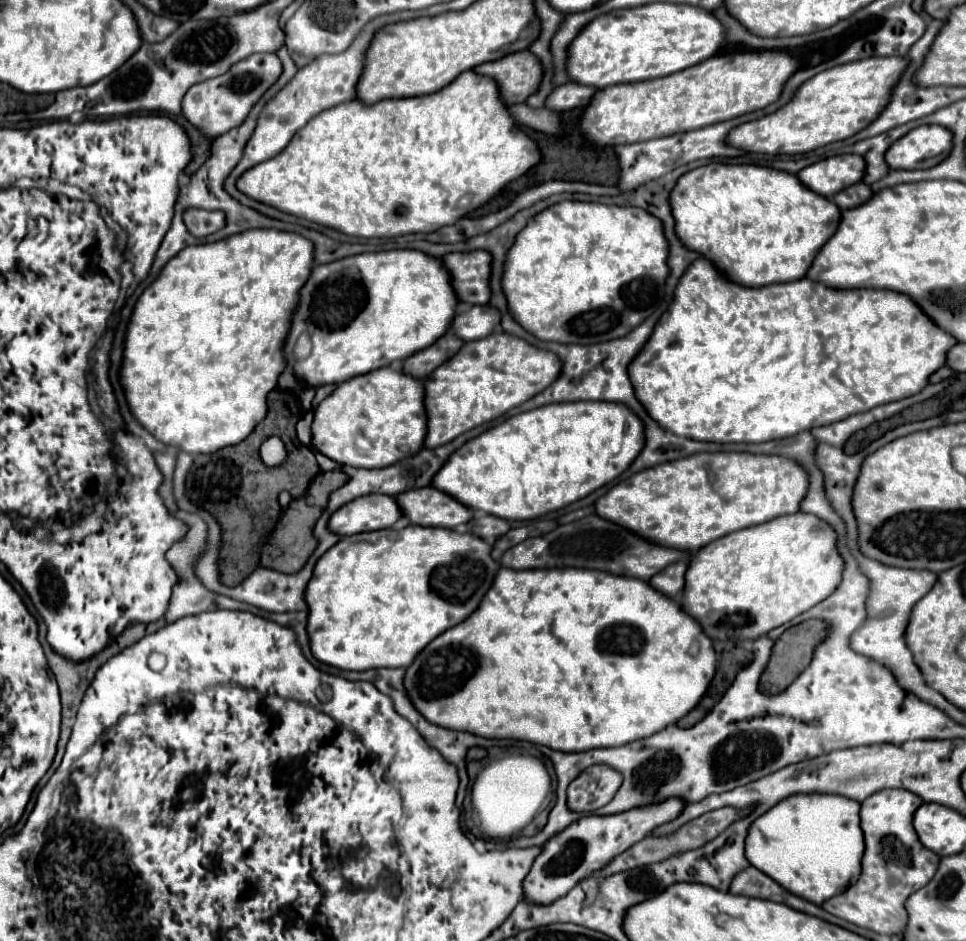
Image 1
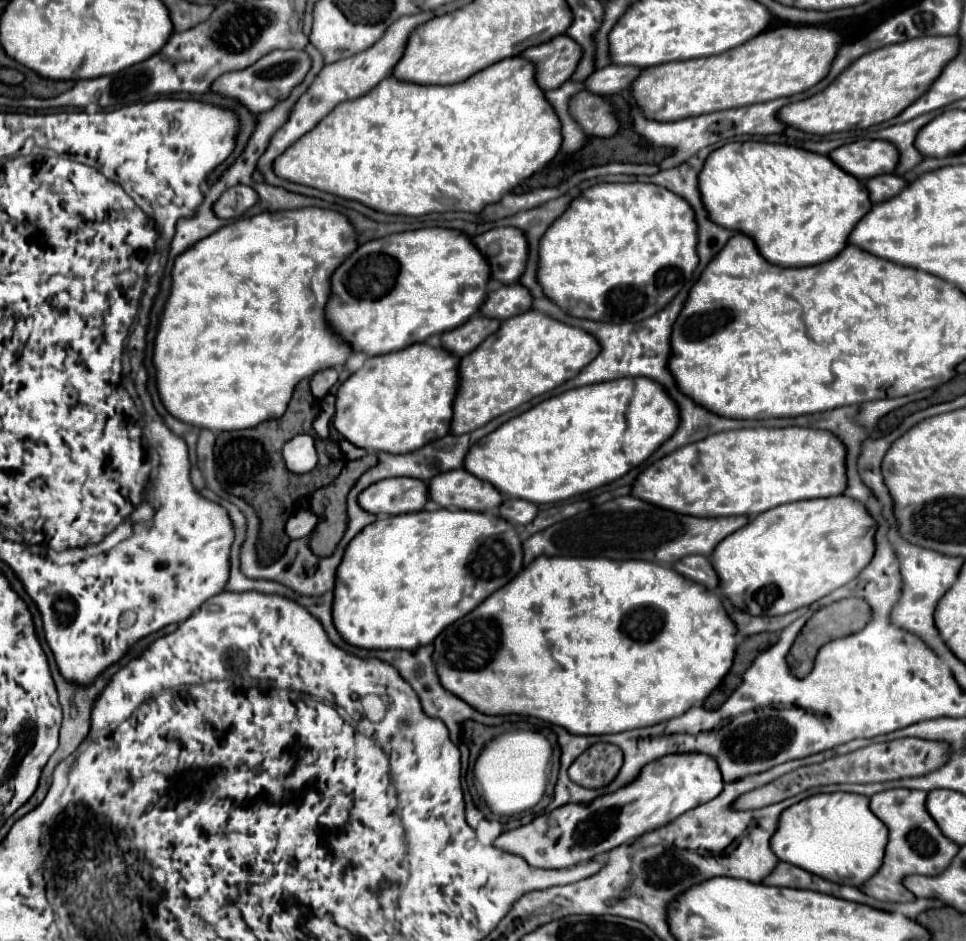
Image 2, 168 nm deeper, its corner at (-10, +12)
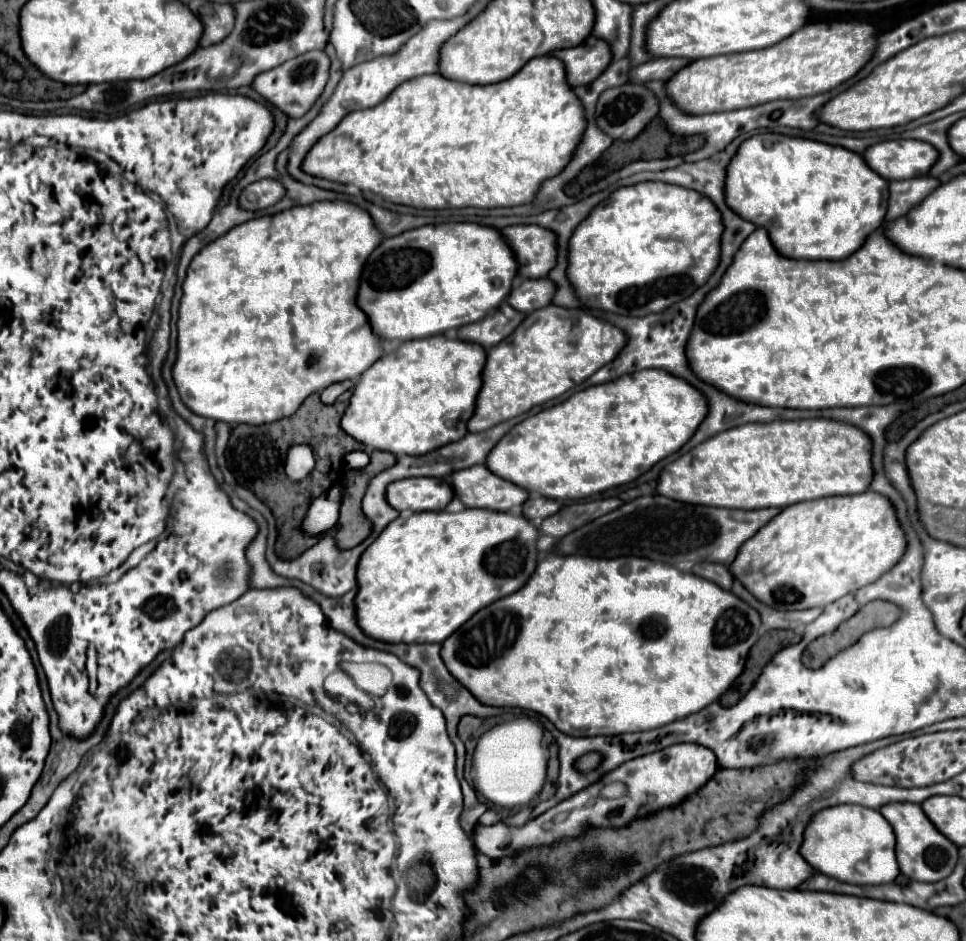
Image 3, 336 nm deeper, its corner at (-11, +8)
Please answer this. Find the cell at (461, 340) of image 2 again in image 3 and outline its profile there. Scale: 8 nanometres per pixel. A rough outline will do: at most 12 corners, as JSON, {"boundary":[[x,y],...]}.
{"boundary":[[501,303],[495,313],[461,327],[459,339],[489,351],[513,333],[527,313]]}

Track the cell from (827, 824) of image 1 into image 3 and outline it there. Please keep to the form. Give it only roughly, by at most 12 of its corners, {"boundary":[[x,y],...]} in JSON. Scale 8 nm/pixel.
{"boundary":[[869,807],[813,815],[801,855],[855,885],[897,879],[895,835]]}

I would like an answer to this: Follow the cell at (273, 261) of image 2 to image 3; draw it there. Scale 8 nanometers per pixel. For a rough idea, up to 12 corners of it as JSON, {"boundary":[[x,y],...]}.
{"boundary":[[349,201],[247,221],[189,265],[173,367],[229,425],[293,415],[383,339]]}

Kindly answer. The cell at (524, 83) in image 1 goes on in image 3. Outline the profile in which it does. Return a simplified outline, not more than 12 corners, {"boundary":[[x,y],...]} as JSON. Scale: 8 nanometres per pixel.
{"boundary":[[599,37],[551,55],[573,87],[595,81],[613,59]]}

